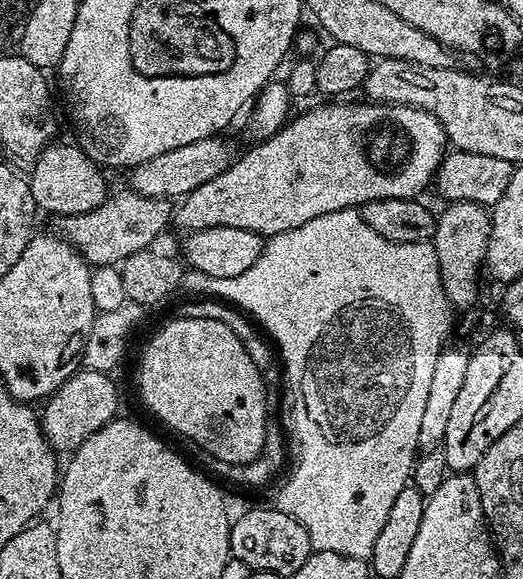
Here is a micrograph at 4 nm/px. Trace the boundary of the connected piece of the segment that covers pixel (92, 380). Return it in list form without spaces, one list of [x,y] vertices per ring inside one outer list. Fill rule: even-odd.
[[[82,367],[79,368],[78,372],[73,373],[58,390],[45,398],[44,404],[41,406],[43,409],[40,409],[40,420],[42,433],[46,437],[46,444],[51,449],[59,454],[63,453],[62,455],[69,455],[80,447],[80,443],[84,443],[84,439],[88,439],[88,435],[96,435],[96,431],[100,431],[100,427],[104,427],[119,416],[118,389],[114,386],[112,378],[114,377],[109,372]]]

